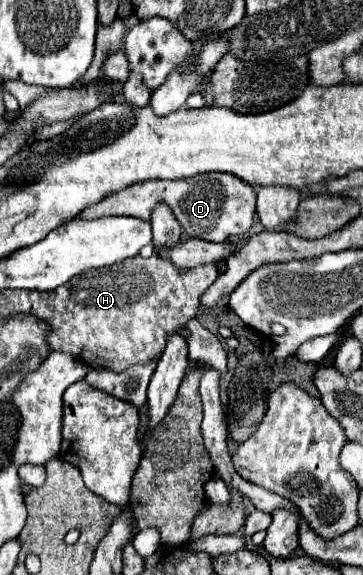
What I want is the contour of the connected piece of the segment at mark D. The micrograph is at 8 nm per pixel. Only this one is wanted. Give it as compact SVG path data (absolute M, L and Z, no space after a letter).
M222 172L198 174L184 180L144 180L118 190L116 194L104 196L94 206L88 206L78 214L80 220L92 220L100 216L134 216L150 220L150 214L158 202L166 202L180 226L192 238L202 238L208 242L224 242L228 236L246 234L256 216L256 190L240 178Z

